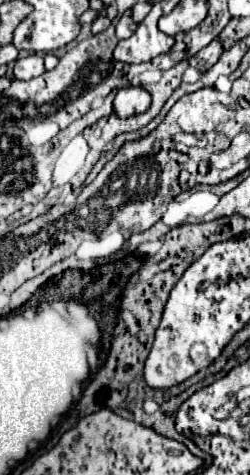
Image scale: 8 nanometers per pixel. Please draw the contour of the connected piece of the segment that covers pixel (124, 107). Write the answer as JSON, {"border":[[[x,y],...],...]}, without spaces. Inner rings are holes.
{"border":[[[124,87],[114,97],[114,111],[118,117],[132,117],[144,113],[152,103],[152,97],[142,87]]]}

